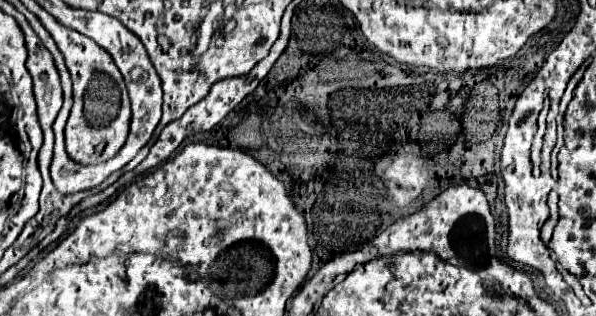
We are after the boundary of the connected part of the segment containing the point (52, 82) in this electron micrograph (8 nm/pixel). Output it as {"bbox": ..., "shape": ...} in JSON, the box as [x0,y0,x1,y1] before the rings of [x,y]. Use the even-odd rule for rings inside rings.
{"bbox":[27,50,63,180],"shape":[[[49,50],[29,52],[27,70],[33,78],[33,94],[35,94],[35,102],[37,102],[37,114],[39,114],[39,122],[41,122],[43,136],[45,136],[43,146],[39,150],[39,170],[43,174],[43,180],[47,180],[47,178],[51,178],[49,164],[53,158],[53,128],[51,126],[57,118],[57,112],[61,110],[63,92],[61,92],[59,74],[55,70]]]}

